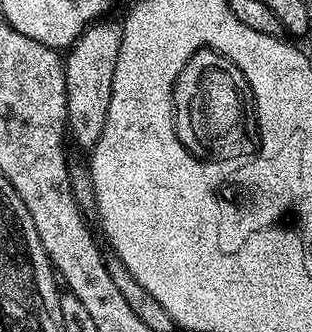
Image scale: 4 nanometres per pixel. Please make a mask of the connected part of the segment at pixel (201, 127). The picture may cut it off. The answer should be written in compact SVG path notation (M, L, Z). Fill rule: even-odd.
M214 45L200 46L194 58L186 58L172 80L170 90L170 118L172 136L194 160L199 158L224 158L236 154L242 146L252 148L248 124L262 122L260 109L253 100L251 79L238 68L234 58L222 60L214 52Z

